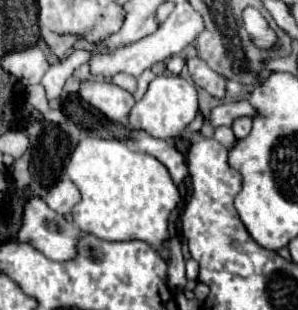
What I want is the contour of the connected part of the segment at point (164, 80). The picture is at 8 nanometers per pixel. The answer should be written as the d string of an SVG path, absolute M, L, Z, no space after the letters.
M160 74L148 84L144 98L140 102L136 102L128 120L130 120L132 128L144 128L150 136L168 140L168 138L180 136L182 130L194 120L196 112L198 112L196 86L190 80L184 80L174 74Z

